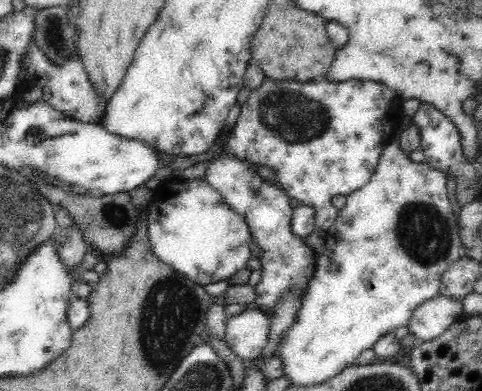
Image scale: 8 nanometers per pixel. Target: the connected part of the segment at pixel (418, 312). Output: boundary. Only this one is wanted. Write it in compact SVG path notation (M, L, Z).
M438 295L417 306L407 322L408 339L428 342L438 338L458 316L462 316L462 303Z

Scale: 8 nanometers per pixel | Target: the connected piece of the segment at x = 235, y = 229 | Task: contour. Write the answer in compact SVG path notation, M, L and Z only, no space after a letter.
M171 178L164 181L155 192L156 196L147 212L148 236L154 254L162 262L202 287L228 280L238 270L246 268L246 261L251 256L248 244L253 242L248 226L243 217L231 210L229 204L222 200L221 195L206 180Z

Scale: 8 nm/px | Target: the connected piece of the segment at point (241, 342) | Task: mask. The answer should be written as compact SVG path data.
M250 306L227 320L225 341L236 356L249 363L263 354L269 334L268 315Z

